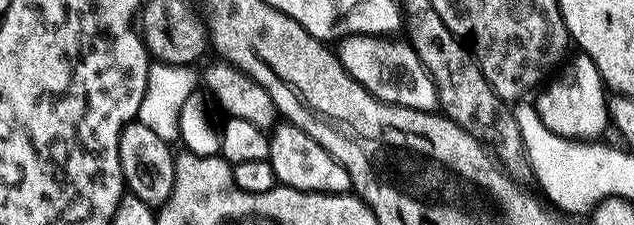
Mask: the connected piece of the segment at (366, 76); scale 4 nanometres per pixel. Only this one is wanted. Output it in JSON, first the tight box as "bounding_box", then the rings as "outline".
{"bounding_box":[338,36,440,112],"outline":[[[346,36],[338,44],[338,55],[342,66],[353,78],[362,85],[374,98],[378,98],[387,104],[397,104],[410,110],[419,112],[436,112],[440,107],[438,90],[426,70],[426,66],[418,58],[416,51],[412,49],[411,43],[404,44],[400,38],[389,38],[386,36]]]}

